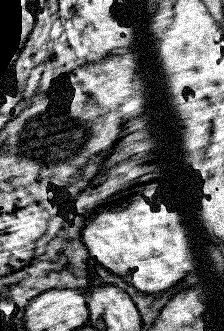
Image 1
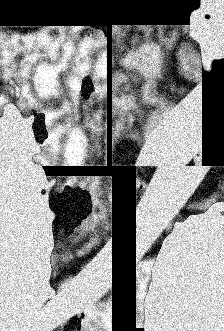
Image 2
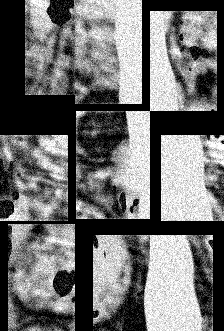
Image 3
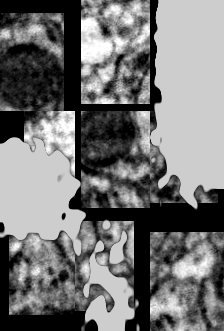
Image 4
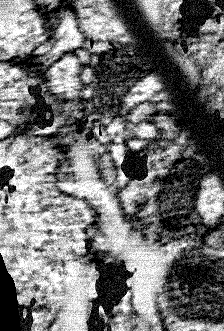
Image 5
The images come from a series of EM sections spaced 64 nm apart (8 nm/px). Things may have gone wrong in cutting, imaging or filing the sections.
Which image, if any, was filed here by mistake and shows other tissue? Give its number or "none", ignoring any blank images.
5

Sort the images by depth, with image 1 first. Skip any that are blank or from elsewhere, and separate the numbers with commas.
1, 2, 4, 3

